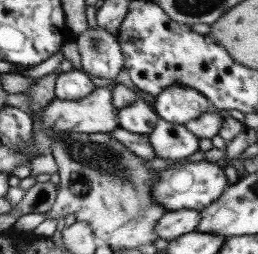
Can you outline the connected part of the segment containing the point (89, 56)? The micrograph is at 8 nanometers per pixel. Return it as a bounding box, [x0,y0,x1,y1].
[71,25,123,80]

